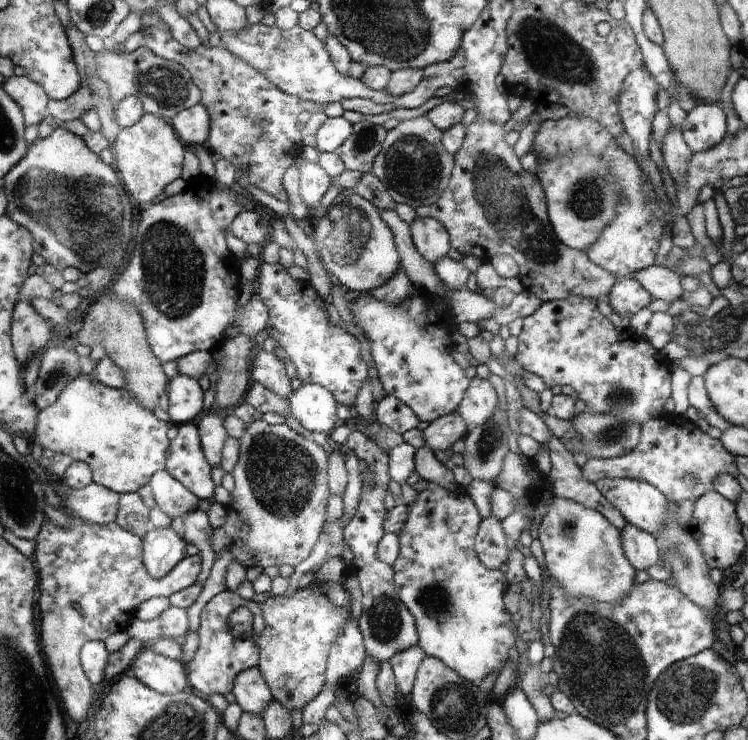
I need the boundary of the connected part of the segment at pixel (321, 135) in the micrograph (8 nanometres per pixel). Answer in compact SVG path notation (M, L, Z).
M327 117L315 132L314 148L319 153L335 152L352 134L352 125L344 117Z

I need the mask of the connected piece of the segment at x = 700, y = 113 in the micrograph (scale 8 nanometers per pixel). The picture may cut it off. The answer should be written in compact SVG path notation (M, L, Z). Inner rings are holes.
M705 101L698 102L686 113L680 128L686 144L693 153L706 152L708 148L716 147L724 142L728 135L726 114L722 106Z

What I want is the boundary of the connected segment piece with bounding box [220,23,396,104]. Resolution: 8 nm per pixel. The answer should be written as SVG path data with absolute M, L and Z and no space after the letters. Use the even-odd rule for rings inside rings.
M262 23L249 24L240 32L221 33L220 40L228 52L250 64L254 70L263 74L270 84L298 99L338 103L342 98L358 97L370 99L377 104L387 104L394 103L396 98L386 92L386 88L368 88L357 75L342 76L332 64L325 44L312 31L308 32L298 24L284 31L276 25L268 27Z

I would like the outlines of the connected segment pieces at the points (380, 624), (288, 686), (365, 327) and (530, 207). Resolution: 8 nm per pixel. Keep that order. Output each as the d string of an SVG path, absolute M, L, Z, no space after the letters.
M362 430L352 431L345 444L356 453L358 459L366 462L366 472L361 477L363 488L354 518L344 528L343 538L348 540L354 558L350 560L356 570L362 591L362 613L357 625L362 633L365 652L374 660L389 661L397 652L416 647L420 642L414 617L409 608L402 602L396 587L396 570L389 564L384 564L377 556L377 546L384 538L385 518L388 515L384 505L384 496L388 490L389 452L374 444Z
M314 580L292 596L268 596L260 605L265 622L262 634L256 638L261 649L260 670L274 688L274 699L289 711L304 710L322 690L328 652L350 614L350 591L340 581Z
M416 292L408 300L400 304L390 304L386 300L378 300L371 294L352 300L349 311L352 320L370 343L370 354L374 361L374 370L382 382L384 392L388 396L396 397L400 402L408 405L420 421L432 422L446 416L446 412L454 412L460 406L462 399L468 393L472 380L466 378L464 370L454 362L454 358L446 352L440 352L440 344L450 342L448 330L438 325L437 315L433 309L426 306L425 295Z
M478 115L467 127L462 146L454 156L456 166L453 168L449 187L436 204L415 208L417 218L430 216L441 221L452 237L453 247L464 257L474 256L482 263L490 263L494 256L512 256L518 264L517 277L520 284L543 303L572 299L574 296L584 296L596 301L613 290L618 279L613 273L591 261L585 252L570 248L557 237L549 219L549 212L546 212L544 186L536 178L536 174L530 174L520 166L514 150L504 142L504 132L500 124L488 122Z

